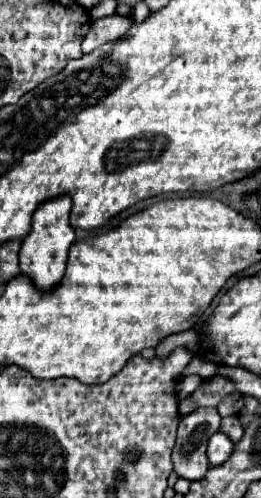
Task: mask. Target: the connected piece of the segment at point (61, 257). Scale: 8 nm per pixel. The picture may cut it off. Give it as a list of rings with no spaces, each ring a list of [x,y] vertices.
[[[64,195],[64,199],[50,199],[48,203],[42,203],[32,217],[32,229],[24,237],[22,249],[20,249],[20,271],[32,279],[32,283],[38,289],[52,289],[60,283],[66,267],[68,247],[76,239],[74,227],[70,225],[70,211],[72,211],[72,199]]]

